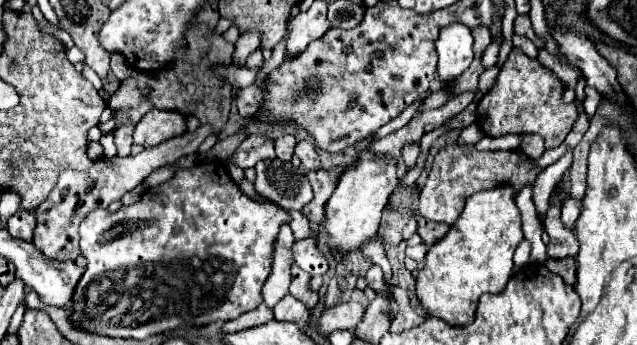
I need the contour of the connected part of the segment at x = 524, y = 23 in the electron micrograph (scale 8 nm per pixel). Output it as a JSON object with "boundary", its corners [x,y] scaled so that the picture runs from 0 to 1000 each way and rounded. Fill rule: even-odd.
{"boundary":[[[812,46],[808,52],[808,99],[827,104],[834,122],[843,128],[843,139],[856,139],[856,116],[837,93],[837,75],[834,75],[830,46]]]}

